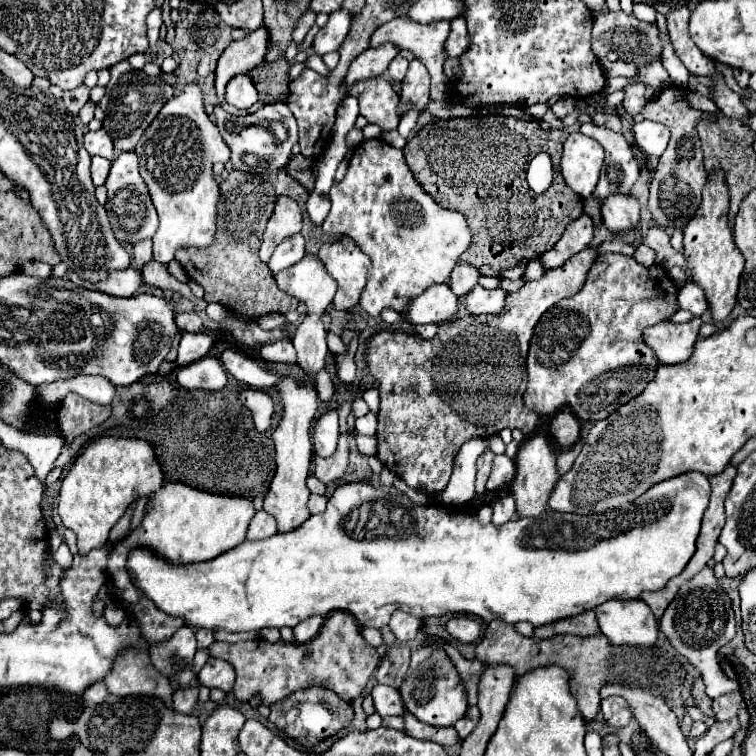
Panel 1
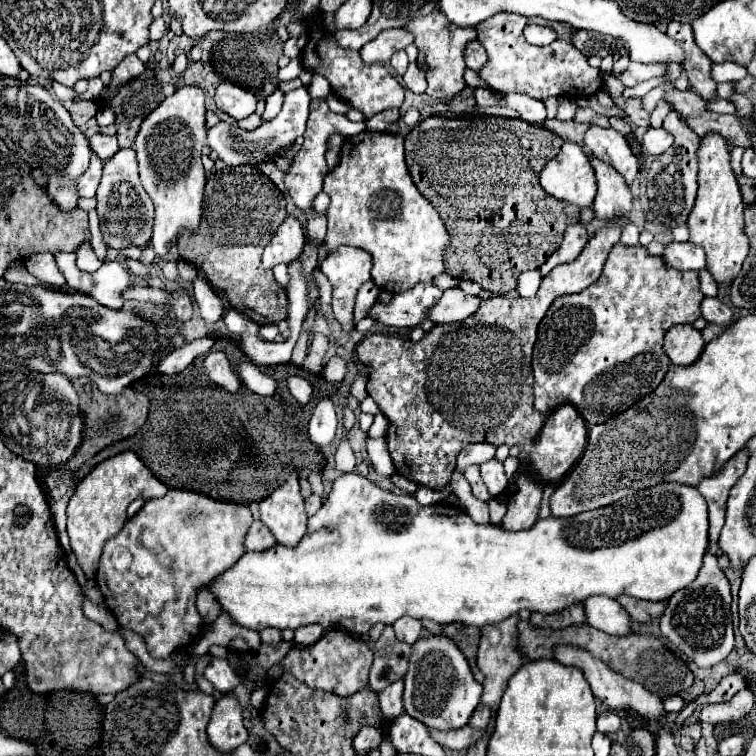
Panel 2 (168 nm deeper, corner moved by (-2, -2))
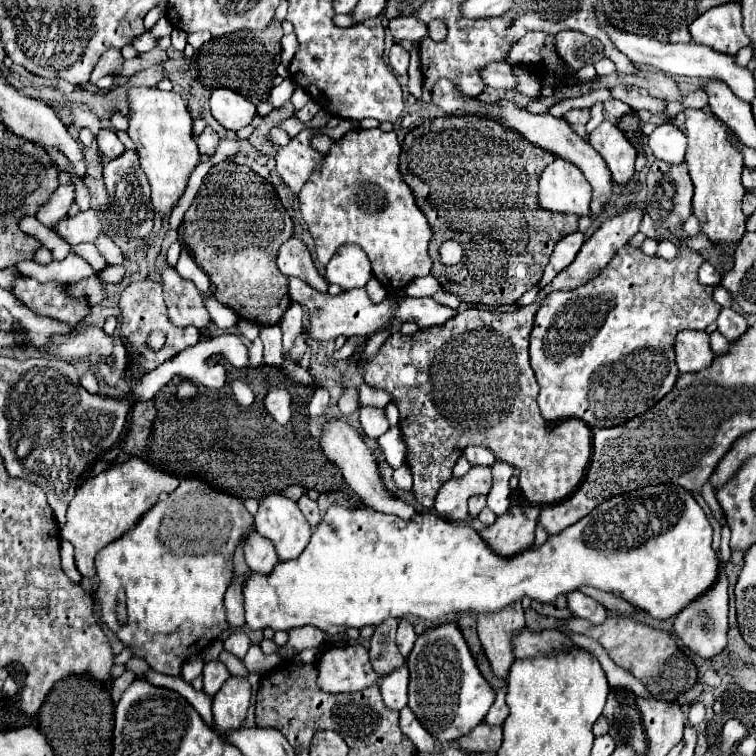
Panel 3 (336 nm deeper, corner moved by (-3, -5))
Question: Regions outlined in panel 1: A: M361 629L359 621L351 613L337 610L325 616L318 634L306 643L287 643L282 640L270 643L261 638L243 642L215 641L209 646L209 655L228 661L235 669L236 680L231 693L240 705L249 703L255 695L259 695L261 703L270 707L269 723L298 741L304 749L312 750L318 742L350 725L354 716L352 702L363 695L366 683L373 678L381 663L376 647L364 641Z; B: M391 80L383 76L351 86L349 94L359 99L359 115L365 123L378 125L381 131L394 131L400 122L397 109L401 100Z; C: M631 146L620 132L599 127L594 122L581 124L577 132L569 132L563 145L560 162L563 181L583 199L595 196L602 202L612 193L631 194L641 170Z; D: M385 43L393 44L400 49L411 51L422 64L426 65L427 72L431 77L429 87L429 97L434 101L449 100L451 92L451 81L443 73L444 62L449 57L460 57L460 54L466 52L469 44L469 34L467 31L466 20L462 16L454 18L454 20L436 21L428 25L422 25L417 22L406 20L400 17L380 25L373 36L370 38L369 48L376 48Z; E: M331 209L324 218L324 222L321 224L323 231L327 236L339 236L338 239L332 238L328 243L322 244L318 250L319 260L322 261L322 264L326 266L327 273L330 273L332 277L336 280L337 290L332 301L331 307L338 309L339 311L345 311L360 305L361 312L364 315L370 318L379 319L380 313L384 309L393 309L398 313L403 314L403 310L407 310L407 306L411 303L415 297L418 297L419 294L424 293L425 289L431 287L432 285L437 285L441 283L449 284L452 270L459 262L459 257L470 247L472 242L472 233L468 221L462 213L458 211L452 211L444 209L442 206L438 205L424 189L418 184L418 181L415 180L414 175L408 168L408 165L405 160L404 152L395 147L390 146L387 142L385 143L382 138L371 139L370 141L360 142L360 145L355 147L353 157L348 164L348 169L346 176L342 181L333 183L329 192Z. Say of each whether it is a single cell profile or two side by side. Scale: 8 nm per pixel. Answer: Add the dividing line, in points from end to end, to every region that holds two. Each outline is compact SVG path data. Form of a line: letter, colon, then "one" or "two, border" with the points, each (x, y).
A: two, border (351, 704), (329, 688), (307, 686), (292, 692), (281, 700), (277, 700), (270, 707)
B: one
C: two, border (578, 132), (593, 138), (605, 153), (593, 195)
D: two, border (450, 22), (444, 42), (444, 54), (446, 57)
E: two, border (339, 236), (348, 236), (371, 260), (367, 272), (367, 281), (361, 291), (358, 304)

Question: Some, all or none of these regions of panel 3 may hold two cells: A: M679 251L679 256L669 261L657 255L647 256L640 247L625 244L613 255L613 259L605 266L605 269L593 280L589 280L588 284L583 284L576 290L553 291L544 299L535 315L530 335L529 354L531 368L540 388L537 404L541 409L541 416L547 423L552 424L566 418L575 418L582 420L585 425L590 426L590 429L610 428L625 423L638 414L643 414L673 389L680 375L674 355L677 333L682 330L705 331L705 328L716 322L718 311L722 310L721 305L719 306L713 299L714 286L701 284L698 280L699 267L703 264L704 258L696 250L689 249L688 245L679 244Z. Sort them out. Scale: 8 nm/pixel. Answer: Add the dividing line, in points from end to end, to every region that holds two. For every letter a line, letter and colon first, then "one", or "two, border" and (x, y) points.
A: one

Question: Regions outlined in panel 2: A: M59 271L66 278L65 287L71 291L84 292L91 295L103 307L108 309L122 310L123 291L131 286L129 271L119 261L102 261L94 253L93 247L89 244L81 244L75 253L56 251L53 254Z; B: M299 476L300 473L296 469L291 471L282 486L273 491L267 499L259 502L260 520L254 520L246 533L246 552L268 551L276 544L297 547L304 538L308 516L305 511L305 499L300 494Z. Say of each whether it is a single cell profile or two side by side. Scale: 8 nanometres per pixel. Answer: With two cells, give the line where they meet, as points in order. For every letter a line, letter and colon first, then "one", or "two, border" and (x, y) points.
A: two, border (75, 253), (75, 264), (86, 272), (96, 270), (103, 262)
B: two, border (261, 519), (261, 522), (270, 531), (277, 543)

